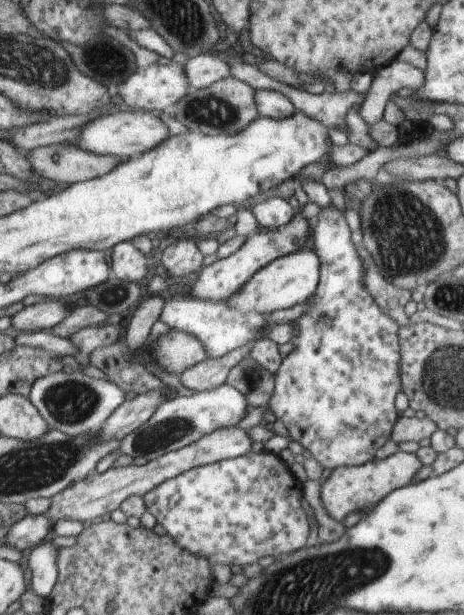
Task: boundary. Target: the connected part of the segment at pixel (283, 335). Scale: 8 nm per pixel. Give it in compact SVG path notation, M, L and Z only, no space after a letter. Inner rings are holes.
M191 296L169 298L165 304L161 319L170 328L188 332L202 340L206 346L206 352L210 358L220 358L230 350L236 350L252 340L258 338L272 340L276 344L285 344L292 340L294 336L294 326L291 323L285 324L266 324L263 314L258 312L238 312L234 308L228 308L223 301L196 300Z

